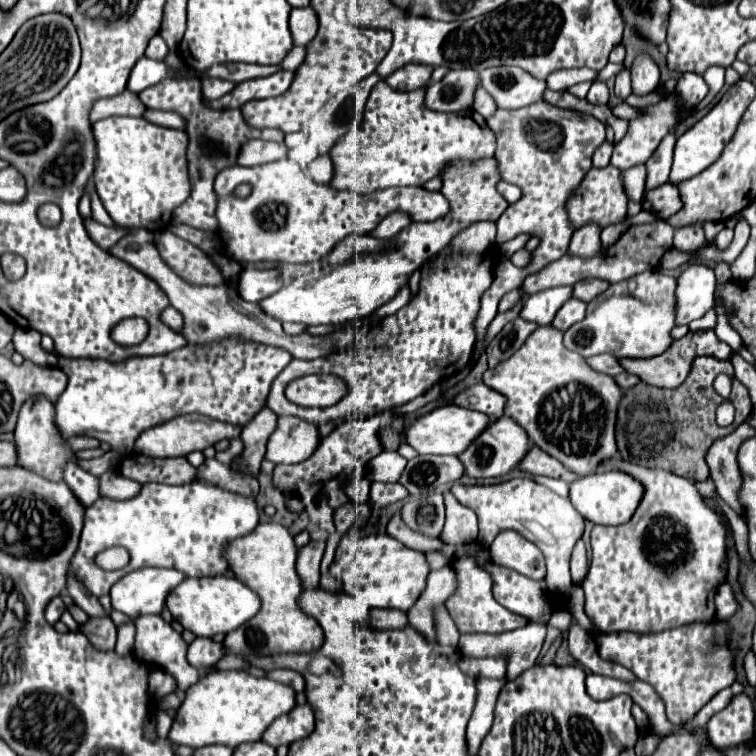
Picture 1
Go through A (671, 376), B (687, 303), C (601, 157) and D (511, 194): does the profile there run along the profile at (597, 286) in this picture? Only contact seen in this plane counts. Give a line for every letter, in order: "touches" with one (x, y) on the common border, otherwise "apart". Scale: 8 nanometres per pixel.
A: apart
B: apart
C: apart
D: apart

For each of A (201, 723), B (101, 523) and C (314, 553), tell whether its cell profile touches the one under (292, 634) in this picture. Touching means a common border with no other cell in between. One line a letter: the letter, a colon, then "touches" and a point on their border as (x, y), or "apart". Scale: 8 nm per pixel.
A: touches (232, 669)
B: touches (236, 539)
C: touches (297, 570)

